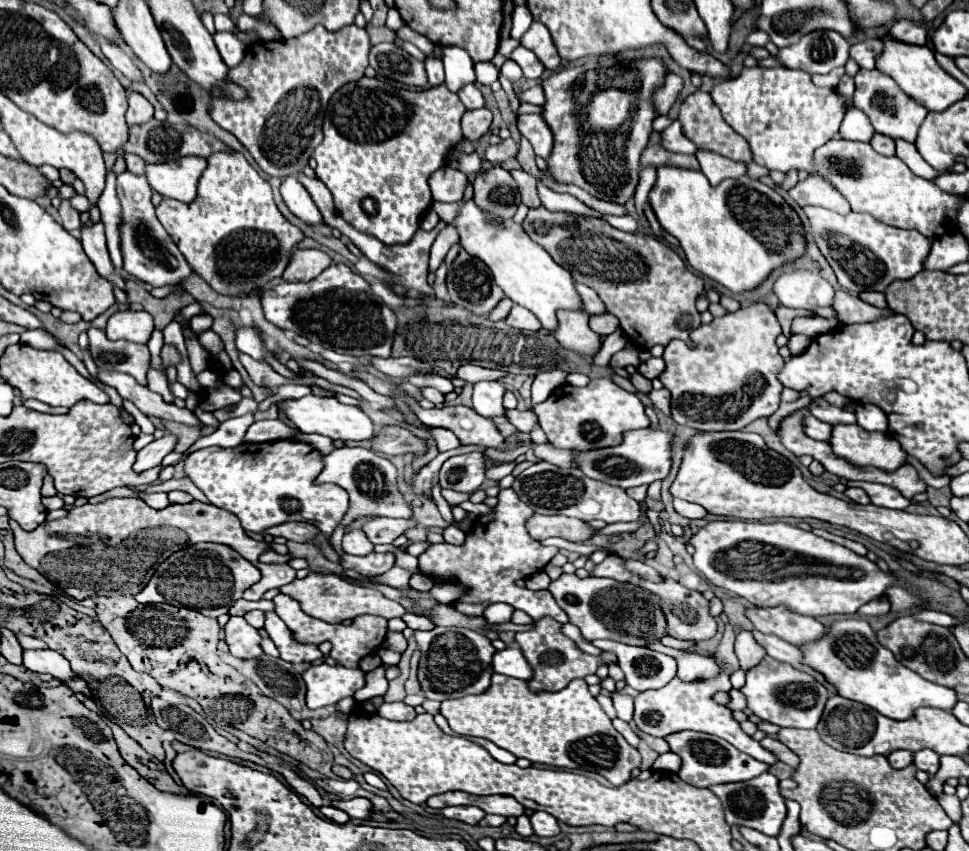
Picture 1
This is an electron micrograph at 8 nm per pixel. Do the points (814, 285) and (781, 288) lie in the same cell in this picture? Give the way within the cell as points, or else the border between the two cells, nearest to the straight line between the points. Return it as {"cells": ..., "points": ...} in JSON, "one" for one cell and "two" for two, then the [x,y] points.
{"cells":"one","points":[[797,284]]}

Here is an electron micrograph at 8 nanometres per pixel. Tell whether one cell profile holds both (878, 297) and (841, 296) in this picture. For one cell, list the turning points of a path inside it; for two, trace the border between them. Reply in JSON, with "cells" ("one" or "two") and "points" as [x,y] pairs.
{"cells":"two","points":[[858,295],[858,297],[861,300],[863,300],[863,302],[867,302],[867,304],[875,305],[877,308],[887,307]]}

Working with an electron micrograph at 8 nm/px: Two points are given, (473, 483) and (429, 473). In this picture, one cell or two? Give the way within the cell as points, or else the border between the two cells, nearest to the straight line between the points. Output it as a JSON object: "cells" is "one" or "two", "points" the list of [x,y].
{"cells":"two","points":[[440,485],[440,469],[443,462],[447,461],[447,458],[457,456],[457,454],[470,454],[471,452],[484,453]]}

